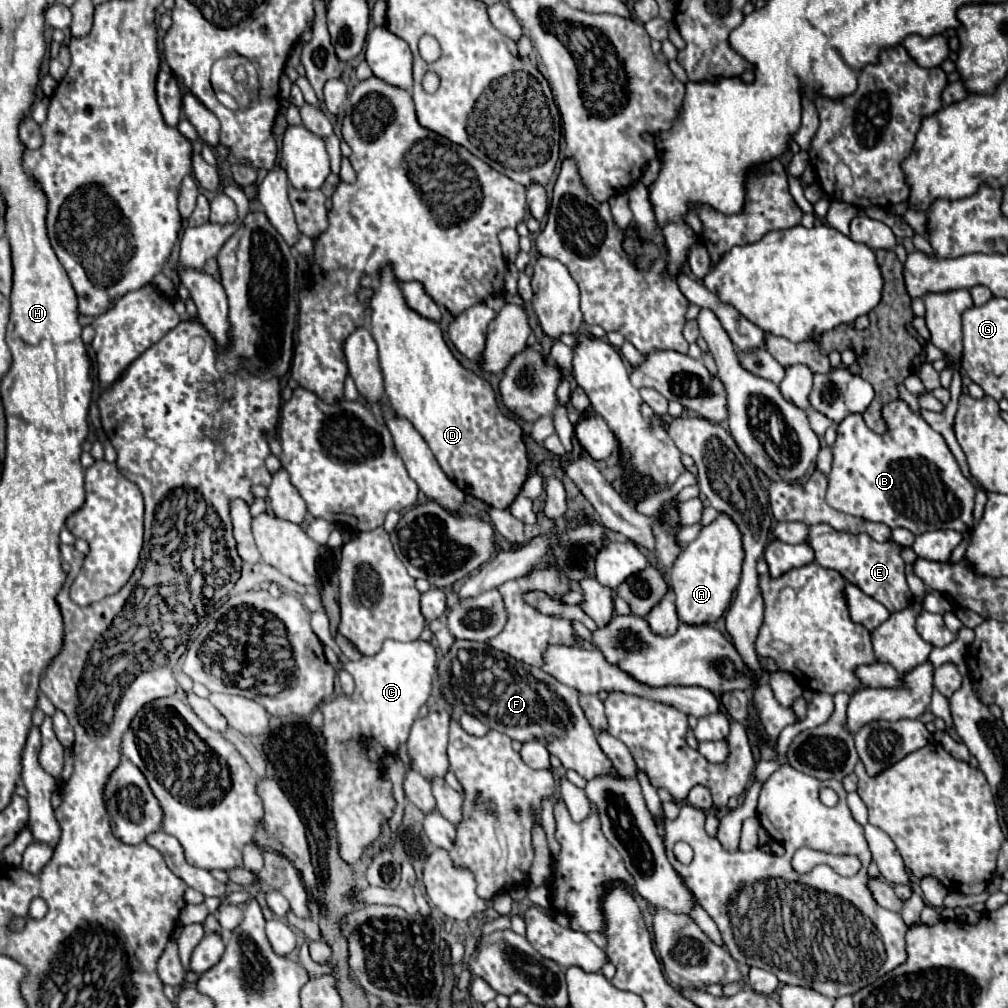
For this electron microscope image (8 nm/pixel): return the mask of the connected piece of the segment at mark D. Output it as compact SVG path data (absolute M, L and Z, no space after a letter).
M384 265L378 273L378 287L370 299L370 329L378 345L380 367L384 375L384 391L392 409L412 421L416 431L430 445L442 471L464 491L470 493L490 507L508 509L516 499L520 487L528 475L528 457L522 441L522 431L516 421L504 417L496 405L494 389L488 381L480 379L472 371L466 371L452 355L444 343L442 331L436 321L418 315L406 305L406 299L400 289L400 281L394 275L392 265Z

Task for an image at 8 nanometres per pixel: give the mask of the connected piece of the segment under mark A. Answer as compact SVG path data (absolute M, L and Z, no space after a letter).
M720 513L716 521L708 527L702 527L700 535L682 549L676 563L670 569L670 587L676 595L678 617L684 623L712 623L730 605L732 591L740 583L744 563L744 547L742 547L742 531L728 517Z

